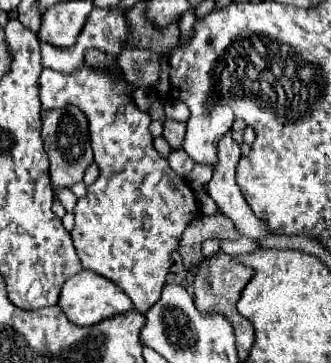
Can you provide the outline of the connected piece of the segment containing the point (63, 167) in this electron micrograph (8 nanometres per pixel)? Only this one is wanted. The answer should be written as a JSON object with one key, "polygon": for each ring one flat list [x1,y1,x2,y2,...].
{"polygon":[[66,105,60,109,42,109,42,139,50,159,50,179,52,187,72,187,82,181,86,167,92,163,92,147,88,133,86,115,76,109,76,105]]}

